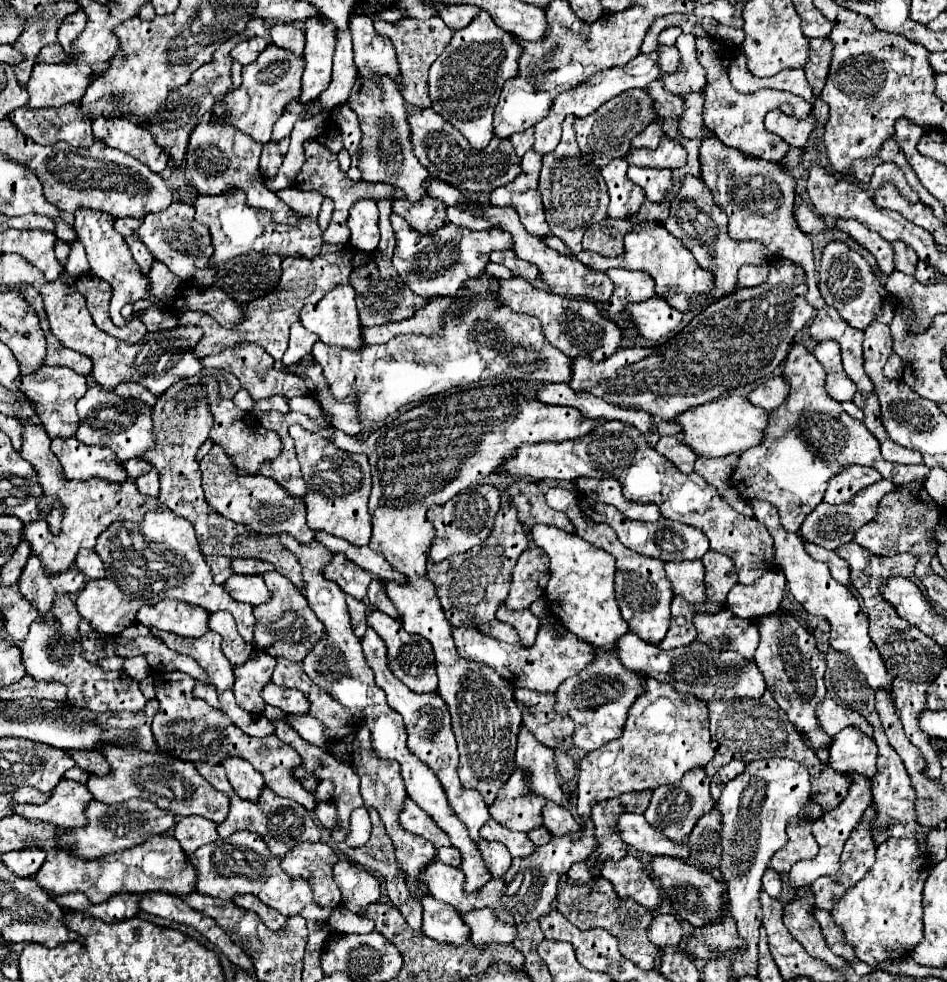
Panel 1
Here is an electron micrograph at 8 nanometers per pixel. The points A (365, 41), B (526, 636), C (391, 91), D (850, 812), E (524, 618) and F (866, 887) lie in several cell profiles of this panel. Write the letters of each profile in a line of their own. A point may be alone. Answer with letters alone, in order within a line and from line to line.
A
B E
C
D
F

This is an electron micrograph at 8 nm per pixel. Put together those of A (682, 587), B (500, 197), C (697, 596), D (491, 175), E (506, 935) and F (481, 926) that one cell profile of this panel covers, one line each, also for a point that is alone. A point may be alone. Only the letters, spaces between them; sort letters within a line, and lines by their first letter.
A C
B
D
E F

